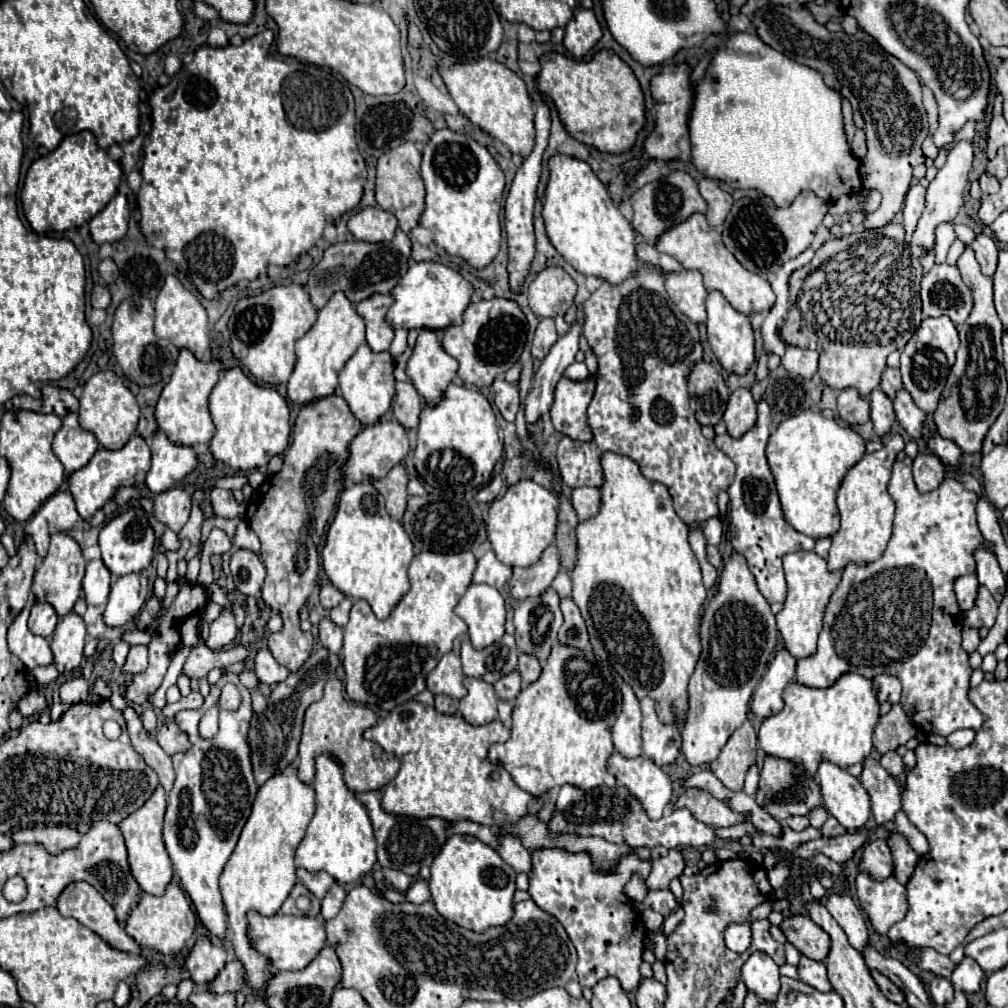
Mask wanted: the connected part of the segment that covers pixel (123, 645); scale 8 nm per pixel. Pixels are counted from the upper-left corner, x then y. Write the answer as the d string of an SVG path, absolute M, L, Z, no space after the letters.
M120 640L120 642L114 646L114 654L112 654L112 658L114 658L116 666L120 666L120 668L122 668L122 666L126 664L128 650L130 650L130 644L128 644L128 642L124 642L124 640Z

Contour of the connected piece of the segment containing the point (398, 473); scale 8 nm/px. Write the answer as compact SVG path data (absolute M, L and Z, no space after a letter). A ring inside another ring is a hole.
M396 464L388 476L380 478L380 480L372 480L374 488L386 498L386 510L390 512L390 516L394 516L394 520L402 520L402 514L406 510L406 484L408 484L408 474L404 470L402 464Z

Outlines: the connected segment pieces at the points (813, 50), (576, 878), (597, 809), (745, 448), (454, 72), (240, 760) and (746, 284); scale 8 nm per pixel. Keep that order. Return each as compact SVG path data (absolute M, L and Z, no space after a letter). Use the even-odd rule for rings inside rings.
M768 4L754 14L754 26L770 48L820 74L834 74L840 86L848 86L858 98L860 114L866 122L864 132L868 146L868 152L860 162L862 186L882 192L880 208L864 220L864 226L880 228L888 224L902 210L912 180L912 168L924 162L920 144L928 136L928 118L922 104L922 84L916 74L898 58L882 52L880 44L864 30L858 30L852 36L842 30L830 32L826 26L818 24L804 6L788 8Z
M564 848L532 850L532 870L528 894L532 900L556 916L566 928L578 950L578 978L582 986L594 986L606 976L616 976L626 992L640 986L640 964L644 954L646 926L634 902L624 894L626 882L636 874L646 882L650 874L650 860L642 860L632 848L620 856L608 870L596 870L590 852L568 852Z
M572 784L560 788L556 798L556 808L548 820L548 830L552 836L558 834L576 834L576 836L600 836L612 844L628 846L664 846L664 848L682 848L682 846L706 846L716 840L714 826L694 820L690 810L682 808L670 814L664 814L660 820L650 820L642 802L634 798L624 786L598 786L592 790L580 790Z
M764 398L757 404L757 420L752 430L748 430L740 438L732 438L730 434L716 436L714 444L726 452L736 464L736 478L728 488L730 504L728 504L728 520L730 520L730 540L732 548L748 560L750 572L756 578L758 590L766 596L768 602L784 602L786 600L786 580L782 570L782 556L786 552L796 550L814 550L814 538L800 534L794 530L782 512L774 476L770 472L764 448L770 434L770 406Z
M490 58L458 62L452 66L440 64L436 70L442 76L454 104L472 124L500 140L510 152L518 152L522 156L530 154L534 146L534 110L522 78L518 78L504 64Z
M232 672L224 674L216 684L210 686L210 694L204 698L202 708L182 710L174 716L174 722L180 726L180 730L188 734L192 748L170 756L176 770L176 782L168 792L168 806L164 814L164 844L172 860L174 874L180 878L182 888L192 898L198 918L218 938L224 938L226 934L224 904L218 890L218 876L226 860L230 858L234 844L238 842L238 832L250 816L250 808L258 790L252 772L248 742L252 716L254 708L250 690L240 684L238 676ZM228 682L234 682L242 694L240 708L220 710L220 730L214 738L206 740L198 732L198 720L210 706L218 706L220 692Z
M700 212L692 214L684 222L676 224L670 230L666 230L664 234L660 234L658 240L656 240L656 248L660 252L666 252L666 254L674 256L682 264L682 268L688 268L688 270L696 268L696 270L700 270L702 276L704 276L704 286L708 290L722 292L724 298L742 314L750 314L750 312L758 312L758 310L768 310L774 304L774 300L776 300L770 284L762 276L746 270L734 258L734 254L724 246L720 232L714 230L708 224L706 216L700 214Z

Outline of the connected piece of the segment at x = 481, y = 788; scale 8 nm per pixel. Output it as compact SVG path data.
M410 700L396 706L378 724L368 728L364 738L376 742L386 752L394 752L400 760L400 772L386 784L382 798L384 810L392 814L414 818L438 816L448 822L468 818L490 828L500 828L516 824L538 800L530 792L520 790L506 770L488 760L488 748L496 742L506 742L510 736L510 728L498 718L484 726L472 726L460 712L440 714L434 706Z

